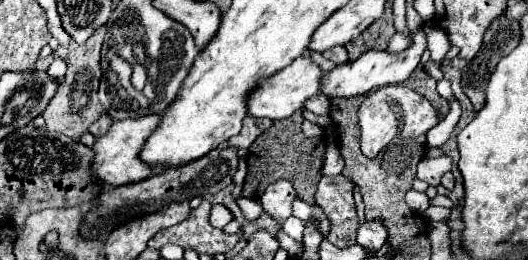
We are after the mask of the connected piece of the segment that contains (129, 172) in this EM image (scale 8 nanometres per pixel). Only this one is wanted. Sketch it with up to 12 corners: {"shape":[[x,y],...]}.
{"shape":[[159,115],[113,121],[91,147],[101,187],[151,177],[141,161]]}

